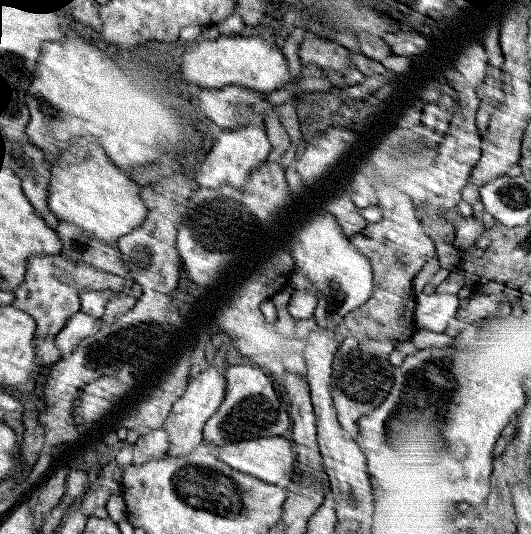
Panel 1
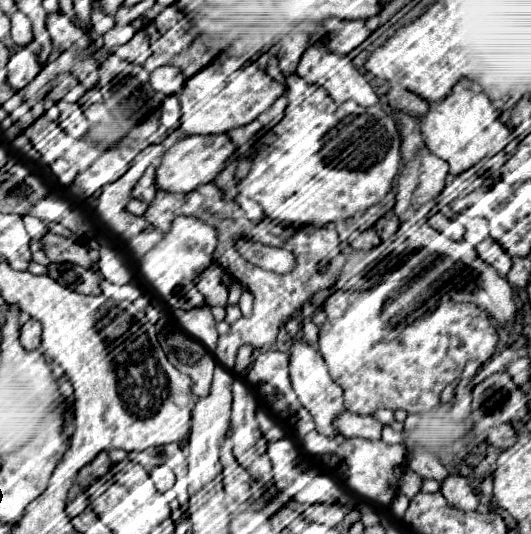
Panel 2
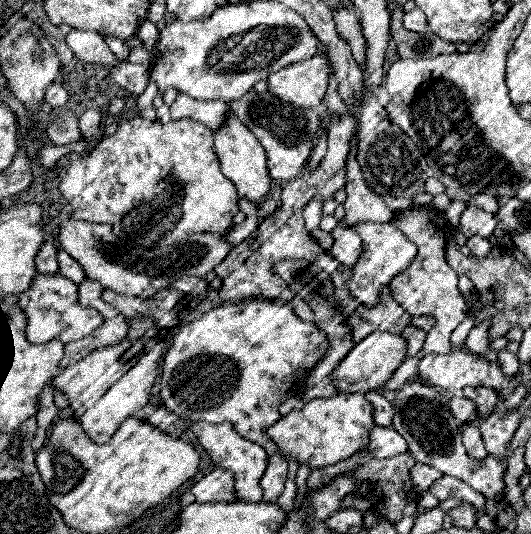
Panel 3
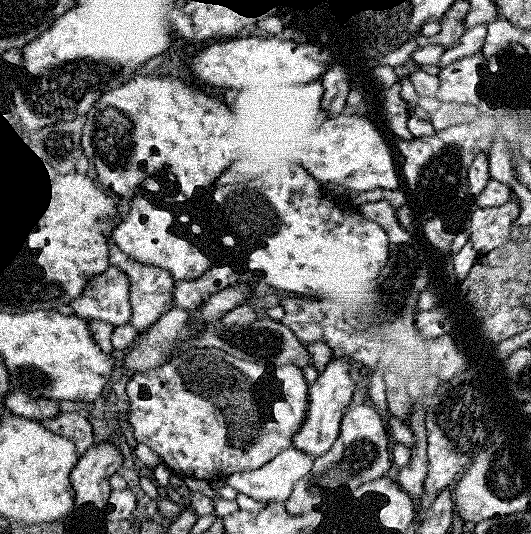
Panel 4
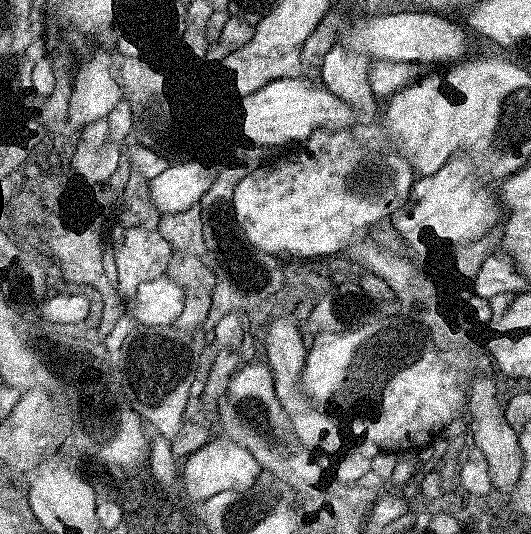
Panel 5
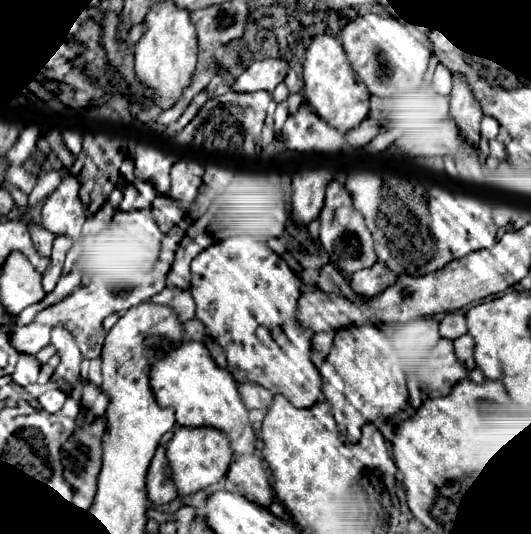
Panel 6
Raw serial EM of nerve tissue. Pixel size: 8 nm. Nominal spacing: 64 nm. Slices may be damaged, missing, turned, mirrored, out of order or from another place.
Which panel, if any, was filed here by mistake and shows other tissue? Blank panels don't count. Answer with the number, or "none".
none

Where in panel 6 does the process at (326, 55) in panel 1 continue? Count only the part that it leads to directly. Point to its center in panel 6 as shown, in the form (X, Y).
(96, 401)

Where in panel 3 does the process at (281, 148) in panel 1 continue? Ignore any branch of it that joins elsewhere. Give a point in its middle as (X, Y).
(271, 481)

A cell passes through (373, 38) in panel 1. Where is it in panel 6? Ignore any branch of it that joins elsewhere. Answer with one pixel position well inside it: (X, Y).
(52, 402)

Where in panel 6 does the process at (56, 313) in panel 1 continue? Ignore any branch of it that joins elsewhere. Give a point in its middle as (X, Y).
(441, 371)

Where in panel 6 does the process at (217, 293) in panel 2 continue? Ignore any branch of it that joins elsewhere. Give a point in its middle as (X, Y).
(188, 178)

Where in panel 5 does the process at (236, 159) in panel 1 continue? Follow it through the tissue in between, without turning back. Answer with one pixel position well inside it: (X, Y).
(345, 74)

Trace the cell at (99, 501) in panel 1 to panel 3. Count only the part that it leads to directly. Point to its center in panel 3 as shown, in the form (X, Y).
(132, 78)

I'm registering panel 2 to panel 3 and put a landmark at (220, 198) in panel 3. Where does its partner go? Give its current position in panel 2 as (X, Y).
(331, 334)

